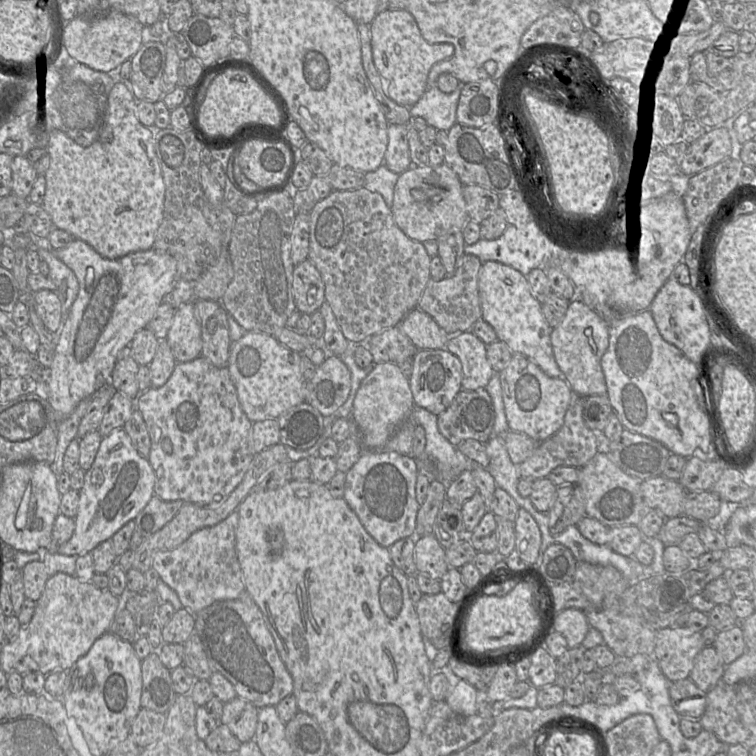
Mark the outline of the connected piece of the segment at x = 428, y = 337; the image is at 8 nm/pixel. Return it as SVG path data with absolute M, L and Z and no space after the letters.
M418 307L414 308L398 325L417 349L442 349L448 335L434 319Z

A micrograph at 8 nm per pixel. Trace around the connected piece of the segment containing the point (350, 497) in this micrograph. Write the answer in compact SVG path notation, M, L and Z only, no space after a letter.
M363 449L358 461L346 472L343 498L366 531L383 547L389 548L400 539L415 537L416 518L420 506L415 492L418 473L419 462L410 455L369 449Z

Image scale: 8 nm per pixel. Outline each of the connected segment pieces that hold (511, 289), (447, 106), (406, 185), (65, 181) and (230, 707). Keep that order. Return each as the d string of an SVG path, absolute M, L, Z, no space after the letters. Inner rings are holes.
M496 261L482 263L478 274L478 292L482 318L495 331L513 354L522 354L535 362L551 378L563 378L552 350L552 329L546 322L539 303L532 295L526 276Z
M430 85L422 97L410 108L412 117L422 117L429 126L448 131L455 123L461 87L451 93Z
M445 163L411 166L399 174L394 188L391 211L396 225L406 236L418 242L438 240L447 233L462 230L469 220L462 189L458 176Z
M117 81L111 89L104 124L100 130L98 139L88 147L82 147L70 139L60 130L51 133L47 142L49 153L49 165L44 174L46 188L42 201L42 208L49 215L54 228L63 230L73 236L74 239L82 240L90 245L102 257L110 260L122 258L130 253L146 251L154 246L155 234L163 218L165 185L161 173L161 168L154 150L154 129L143 126L138 120L136 113L137 101L132 95L128 83Z
M236 697L224 703L220 723L227 726L240 742L253 740L257 727L258 710L248 700Z

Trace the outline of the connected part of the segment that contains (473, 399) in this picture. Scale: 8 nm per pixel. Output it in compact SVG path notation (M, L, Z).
M486 388L462 389L437 418L440 433L454 446L468 439L487 443L492 437L495 411Z

